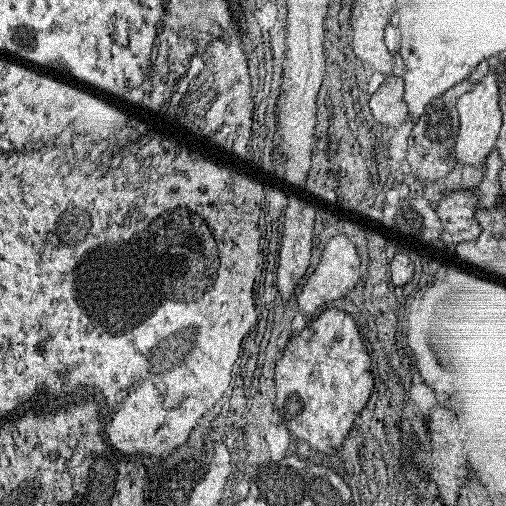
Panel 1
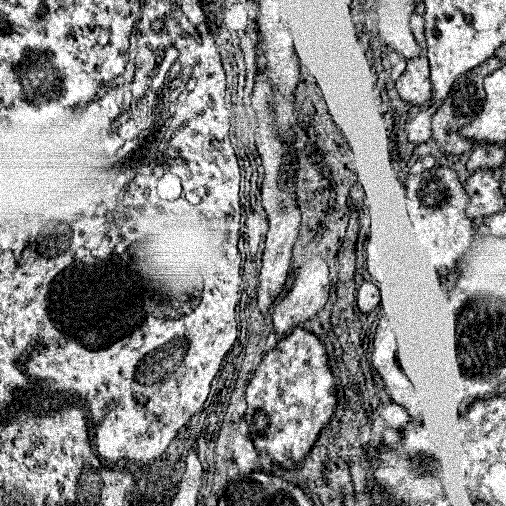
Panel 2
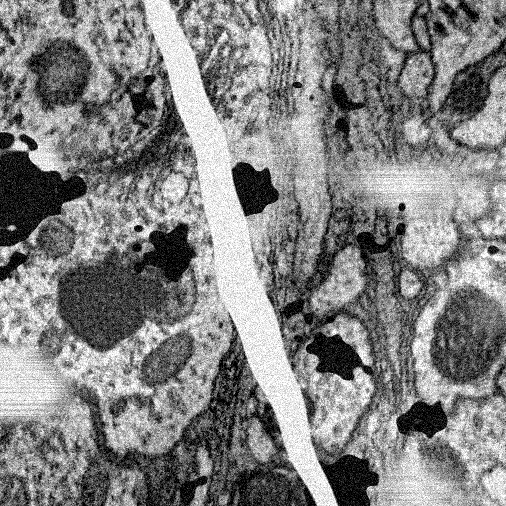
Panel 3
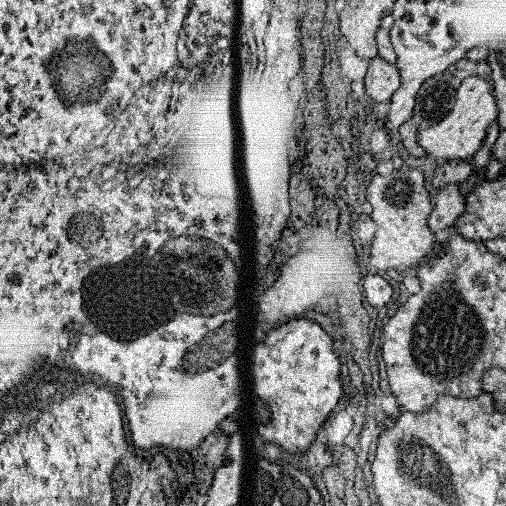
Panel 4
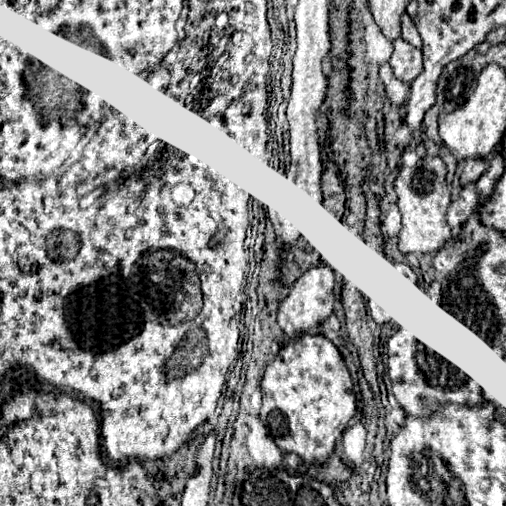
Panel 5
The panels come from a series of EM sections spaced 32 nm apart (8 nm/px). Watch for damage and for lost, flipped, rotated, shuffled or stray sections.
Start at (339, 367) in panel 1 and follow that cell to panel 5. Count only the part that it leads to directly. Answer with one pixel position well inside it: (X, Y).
(307, 392)

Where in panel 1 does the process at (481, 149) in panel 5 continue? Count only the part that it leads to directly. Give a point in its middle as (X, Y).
(481, 120)

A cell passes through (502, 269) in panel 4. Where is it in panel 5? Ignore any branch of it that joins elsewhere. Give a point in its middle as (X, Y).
(484, 305)

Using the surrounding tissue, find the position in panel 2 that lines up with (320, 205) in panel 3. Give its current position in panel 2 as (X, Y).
(291, 216)

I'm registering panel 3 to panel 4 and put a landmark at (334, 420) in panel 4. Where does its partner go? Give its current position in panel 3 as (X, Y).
(366, 418)

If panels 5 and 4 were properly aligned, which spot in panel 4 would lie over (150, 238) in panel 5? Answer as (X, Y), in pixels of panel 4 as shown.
(177, 227)

